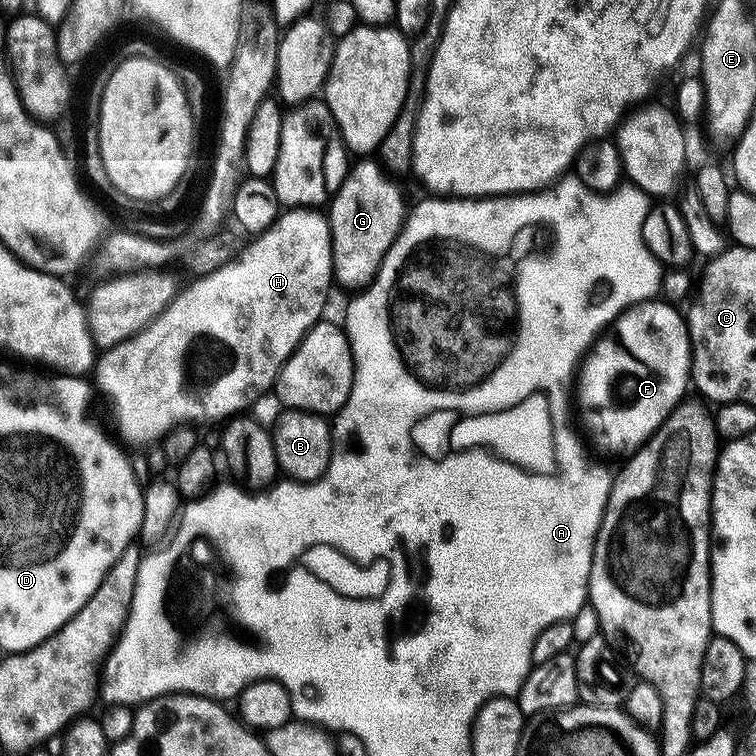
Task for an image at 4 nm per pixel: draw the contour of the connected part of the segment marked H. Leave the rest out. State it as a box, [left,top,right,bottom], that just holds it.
[94,208,334,446]

